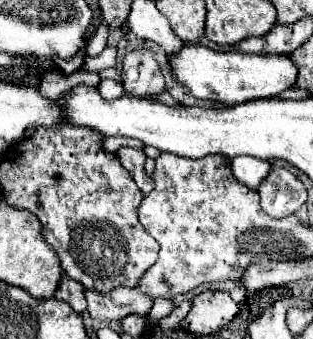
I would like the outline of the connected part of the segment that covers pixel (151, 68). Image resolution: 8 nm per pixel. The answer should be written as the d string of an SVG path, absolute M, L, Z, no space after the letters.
M137 47L123 57L123 89L139 99L153 99L165 91L163 73L151 51Z

